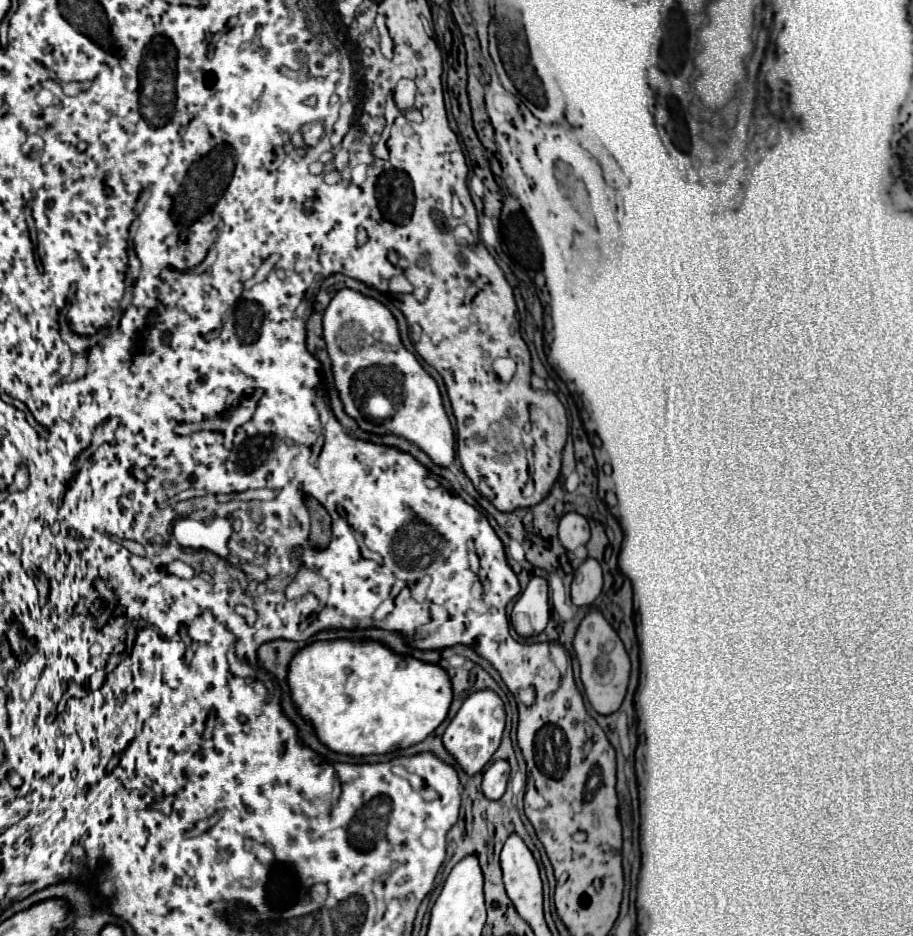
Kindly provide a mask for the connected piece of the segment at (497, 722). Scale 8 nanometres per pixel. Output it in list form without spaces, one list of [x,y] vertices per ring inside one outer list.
[[[484,688],[484,690],[478,690],[478,692],[470,694],[464,700],[462,708],[454,716],[454,720],[448,724],[442,740],[444,740],[446,750],[458,760],[460,768],[464,768],[468,774],[476,774],[492,760],[492,754],[500,746],[504,728],[506,728],[504,702],[494,690]]]

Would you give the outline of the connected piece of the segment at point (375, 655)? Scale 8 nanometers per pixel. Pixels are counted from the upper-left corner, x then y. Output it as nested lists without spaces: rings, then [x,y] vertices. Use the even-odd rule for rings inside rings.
[[[314,640],[300,648],[290,662],[288,684],[292,700],[306,720],[314,726],[316,736],[334,752],[364,756],[386,754],[408,748],[432,734],[448,716],[454,692],[448,672],[432,662],[418,660],[410,654],[398,654],[378,640]]]

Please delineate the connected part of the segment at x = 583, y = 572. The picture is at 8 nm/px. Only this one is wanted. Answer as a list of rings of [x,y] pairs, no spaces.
[[[586,558],[586,562],[574,572],[572,582],[572,602],[576,606],[592,604],[602,592],[602,568],[596,558]]]

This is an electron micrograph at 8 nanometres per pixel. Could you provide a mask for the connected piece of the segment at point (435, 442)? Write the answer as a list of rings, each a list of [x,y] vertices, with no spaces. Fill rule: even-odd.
[[[342,288],[324,312],[324,340],[332,358],[334,380],[344,410],[358,426],[374,434],[400,434],[418,444],[434,464],[450,466],[454,460],[454,430],[444,410],[438,384],[402,344],[394,314],[376,298],[364,296],[352,288]],[[374,396],[384,396],[392,402],[392,414],[388,418],[366,416],[368,400]]]

